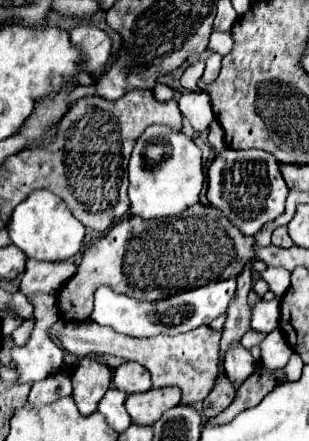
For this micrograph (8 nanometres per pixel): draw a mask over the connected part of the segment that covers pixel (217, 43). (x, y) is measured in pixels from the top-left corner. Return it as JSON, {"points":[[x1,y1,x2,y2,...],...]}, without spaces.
{"points":[[215,31,215,33,213,33,213,37,209,39,207,49,211,47,211,41,213,41,213,51,215,51,215,53,219,53,219,55,227,55,227,53,231,51,231,47,233,47,231,33,219,33,219,31]]}

